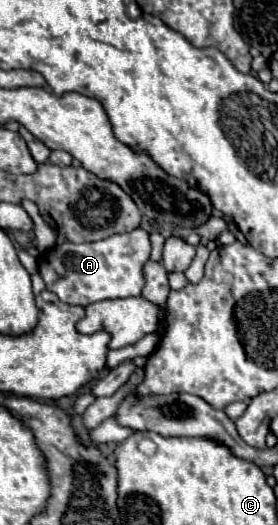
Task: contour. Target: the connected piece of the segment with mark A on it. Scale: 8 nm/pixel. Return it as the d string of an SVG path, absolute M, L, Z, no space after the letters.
M144 229L112 235L94 243L62 243L54 245L38 257L38 271L46 289L56 293L60 301L70 305L90 305L104 299L140 297L144 287L142 265L150 259L150 239Z

